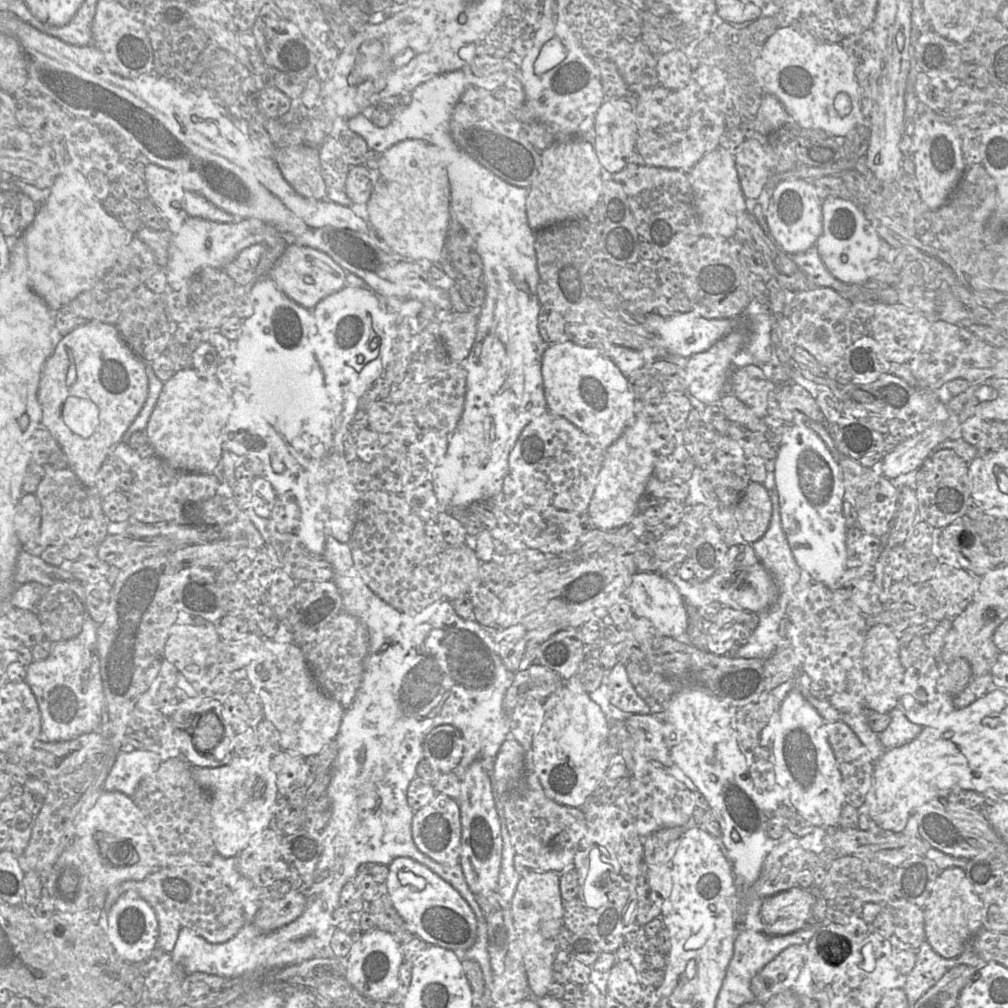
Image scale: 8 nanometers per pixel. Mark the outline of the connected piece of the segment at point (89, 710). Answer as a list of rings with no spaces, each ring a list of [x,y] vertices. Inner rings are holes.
[[[89,615],[86,616],[82,631],[77,637],[54,642],[47,658],[34,660],[26,667],[25,682],[36,697],[41,713],[42,734],[49,742],[72,740],[83,734],[98,731],[101,726],[106,726],[106,701],[97,652],[97,626]]]

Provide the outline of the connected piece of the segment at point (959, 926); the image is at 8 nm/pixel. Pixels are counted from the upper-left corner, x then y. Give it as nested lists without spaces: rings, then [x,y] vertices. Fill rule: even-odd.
[[[953,866],[940,871],[923,911],[925,939],[943,958],[959,956],[971,938],[982,928],[983,903],[980,895],[971,891],[961,867]]]

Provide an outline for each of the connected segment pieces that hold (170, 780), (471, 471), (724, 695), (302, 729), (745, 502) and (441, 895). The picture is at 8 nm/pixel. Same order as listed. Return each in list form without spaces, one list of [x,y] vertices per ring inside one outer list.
[[[183,758],[162,761],[160,767],[145,777],[132,799],[145,816],[145,824],[152,841],[157,860],[155,869],[145,879],[153,886],[153,894],[169,909],[180,925],[188,928],[213,944],[224,943],[233,938],[245,924],[244,912],[237,896],[222,881],[213,867],[204,867],[216,854],[213,840],[210,795],[193,779],[191,765]]]
[[[462,70],[438,74],[413,89],[411,102],[399,113],[394,114],[387,126],[376,126],[368,113],[360,113],[345,119],[347,127],[362,136],[369,149],[381,153],[406,139],[421,139],[439,148],[449,181],[450,220],[458,221],[471,238],[473,248],[482,260],[482,281],[486,296],[478,312],[475,340],[463,363],[466,370],[463,413],[451,434],[443,459],[437,466],[431,467],[431,480],[438,504],[443,510],[450,512],[498,496],[508,472],[509,454],[522,430],[548,410],[541,373],[542,357],[548,344],[541,338],[537,325],[540,308],[537,297],[539,274],[534,248],[535,232],[530,228],[526,214],[528,188],[507,183],[478,163],[454,141],[450,132],[451,115],[467,88],[467,80]]]
[[[634,617],[632,625],[627,628],[616,628],[608,621],[606,621],[606,624],[608,626],[605,626],[604,632],[602,632],[602,639],[617,648],[619,662],[625,666],[631,684],[649,706],[651,713],[658,717],[662,717],[671,699],[681,689],[689,685],[696,685],[706,690],[725,702],[730,708],[740,708],[756,699],[763,692],[772,691],[782,683],[795,681],[796,684],[798,676],[802,674],[800,662],[792,650],[790,639],[784,638],[784,642],[781,641],[780,625],[778,629],[778,646],[770,657],[766,659],[745,659],[736,655],[714,655],[706,649],[700,649],[689,644],[686,640],[676,640],[663,636],[645,618]]]
[[[264,639],[254,658],[245,667],[245,671],[246,679],[261,701],[266,718],[279,732],[282,750],[307,757],[319,754],[331,741],[336,740],[345,709],[338,701],[320,690],[297,644]]]
[[[751,482],[732,508],[738,531],[748,544],[765,534],[770,524],[772,503],[770,492],[763,484]]]
[[[397,857],[386,880],[391,901],[407,928],[427,944],[450,950],[468,950],[476,940],[476,916],[460,893],[427,866],[409,857]]]

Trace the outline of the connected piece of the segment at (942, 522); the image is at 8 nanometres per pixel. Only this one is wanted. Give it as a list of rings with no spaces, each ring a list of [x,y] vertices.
[[[943,449],[930,454],[914,474],[914,490],[918,520],[923,520],[931,528],[942,529],[966,514],[971,498],[969,464],[952,450]]]

